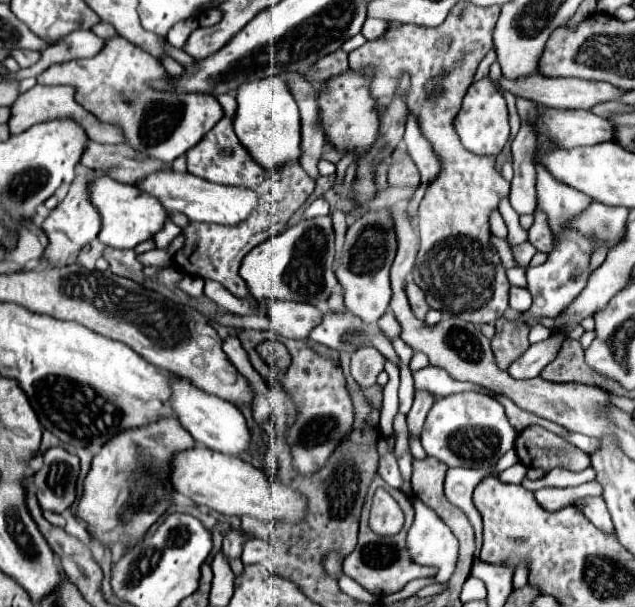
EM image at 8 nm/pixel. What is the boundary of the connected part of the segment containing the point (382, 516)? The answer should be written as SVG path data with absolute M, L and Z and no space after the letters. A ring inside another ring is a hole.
M378 488L372 500L372 510L370 510L370 528L378 536L390 536L390 526L392 524L404 524L404 514L394 502L394 498Z

